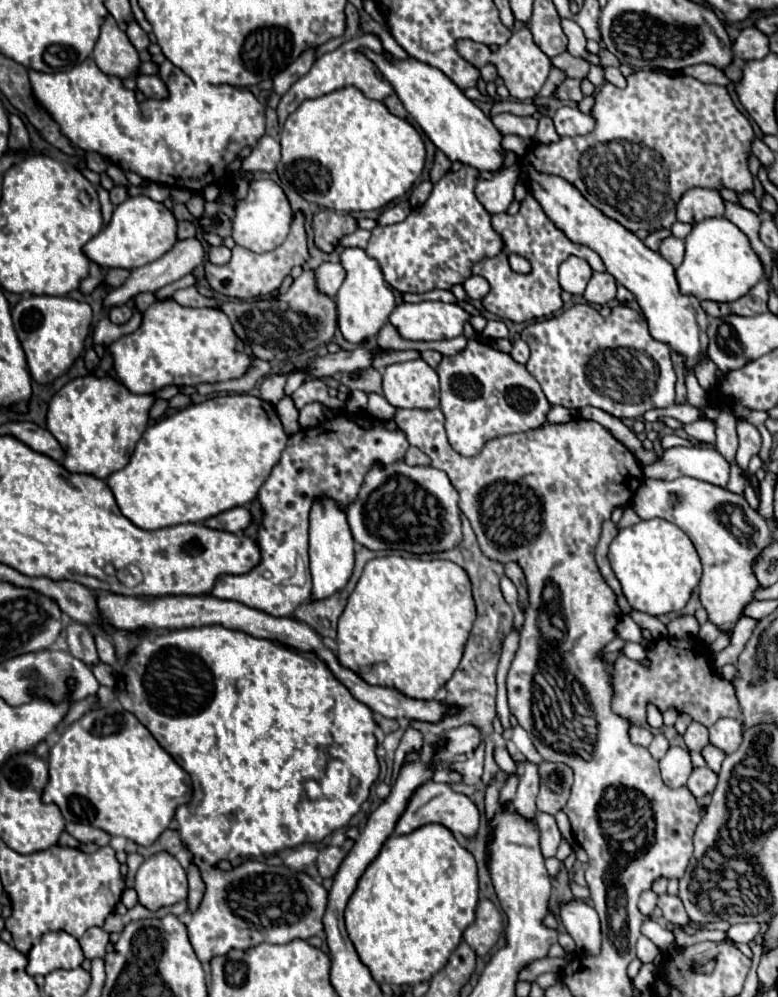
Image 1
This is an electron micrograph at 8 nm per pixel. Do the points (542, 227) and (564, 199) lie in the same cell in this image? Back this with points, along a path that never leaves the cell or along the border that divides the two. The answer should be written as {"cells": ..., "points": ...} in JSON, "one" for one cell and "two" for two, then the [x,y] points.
{"cells":"two","points":[[528,194],[535,198],[535,201],[539,203],[541,209],[545,212],[545,215],[565,234],[569,241],[588,247],[593,251]]}

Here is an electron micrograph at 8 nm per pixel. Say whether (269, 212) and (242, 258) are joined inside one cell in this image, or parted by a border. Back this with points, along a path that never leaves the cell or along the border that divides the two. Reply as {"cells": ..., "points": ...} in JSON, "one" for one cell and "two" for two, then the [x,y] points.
{"cells":"two","points":[[237,245],[250,249],[255,253],[272,251],[275,247],[285,242],[295,213]]}

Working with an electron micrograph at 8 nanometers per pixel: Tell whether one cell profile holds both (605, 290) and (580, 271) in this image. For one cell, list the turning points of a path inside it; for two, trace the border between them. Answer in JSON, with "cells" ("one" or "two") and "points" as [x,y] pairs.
{"cells":"two","points":[[581,298],[594,272]]}

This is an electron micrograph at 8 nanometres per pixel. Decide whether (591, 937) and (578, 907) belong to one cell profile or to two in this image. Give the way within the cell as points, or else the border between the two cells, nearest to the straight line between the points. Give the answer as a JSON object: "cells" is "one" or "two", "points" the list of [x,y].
{"cells":"one","points":[[592,935]]}

